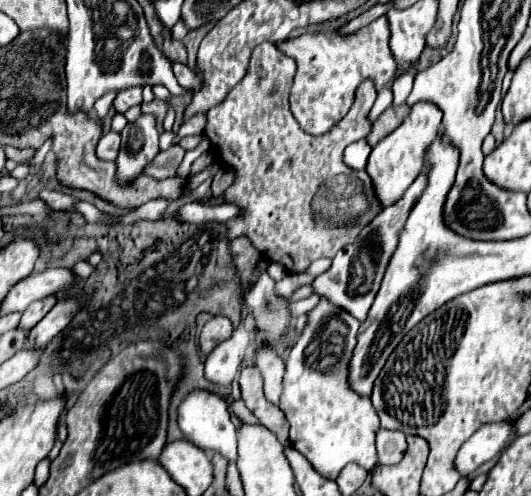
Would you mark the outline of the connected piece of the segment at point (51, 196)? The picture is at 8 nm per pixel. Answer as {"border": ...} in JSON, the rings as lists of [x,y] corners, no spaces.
{"border":[[[41,191],[39,197],[45,199],[53,209],[71,209],[79,203],[77,197],[65,195],[65,193],[59,193],[59,191]]]}

